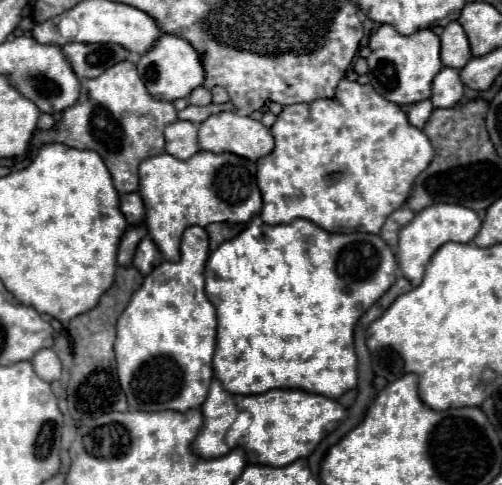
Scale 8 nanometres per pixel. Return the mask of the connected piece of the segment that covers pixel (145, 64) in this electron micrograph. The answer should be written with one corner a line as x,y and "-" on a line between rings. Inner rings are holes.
162,34
154,48
138,58
138,74
142,76
148,92
158,100
174,102
178,98
188,98
190,92
204,84
206,70
200,52
184,38
174,34

